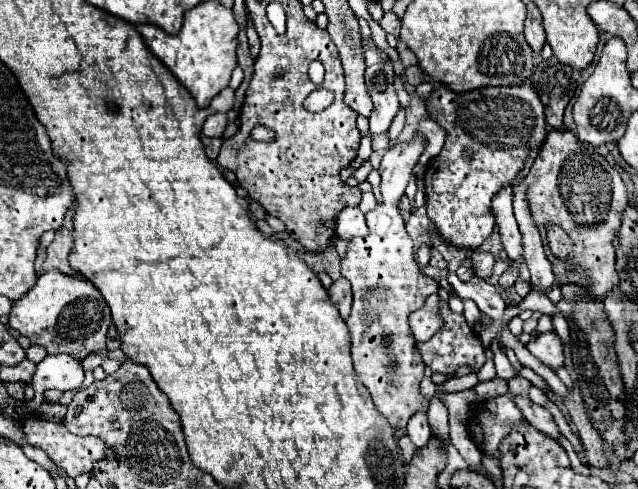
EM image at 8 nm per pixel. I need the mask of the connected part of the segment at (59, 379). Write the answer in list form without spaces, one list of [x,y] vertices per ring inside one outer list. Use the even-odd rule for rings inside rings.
[[[67,354],[59,356],[47,356],[43,362],[37,364],[37,372],[31,380],[31,386],[35,390],[35,396],[31,401],[24,402],[31,410],[36,410],[43,402],[43,390],[55,388],[55,390],[79,390],[83,384],[85,372],[81,368],[81,362],[75,358],[69,358]]]

